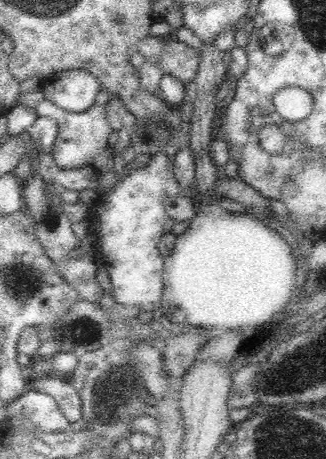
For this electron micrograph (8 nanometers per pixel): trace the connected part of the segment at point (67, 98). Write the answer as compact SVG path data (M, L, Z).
M84 69L61 70L53 73L48 78L40 80L40 90L44 94L44 99L51 101L58 109L70 111L73 113L81 113L89 109L95 103L97 93L101 87L95 76L91 72Z

